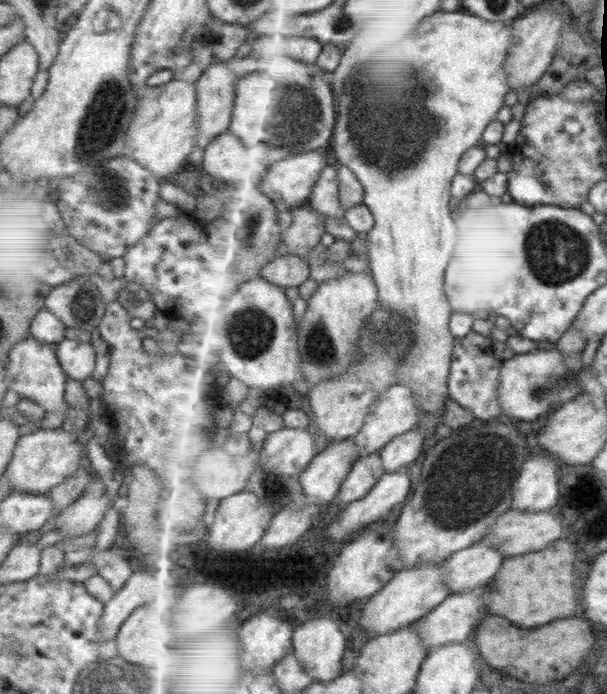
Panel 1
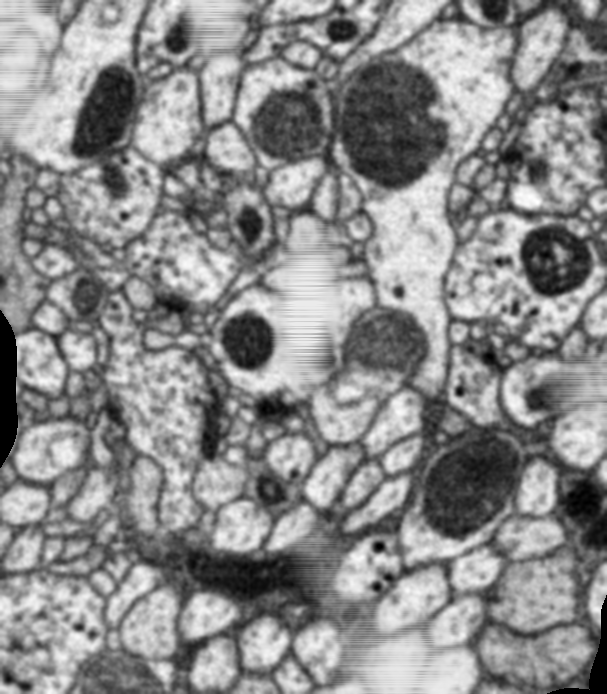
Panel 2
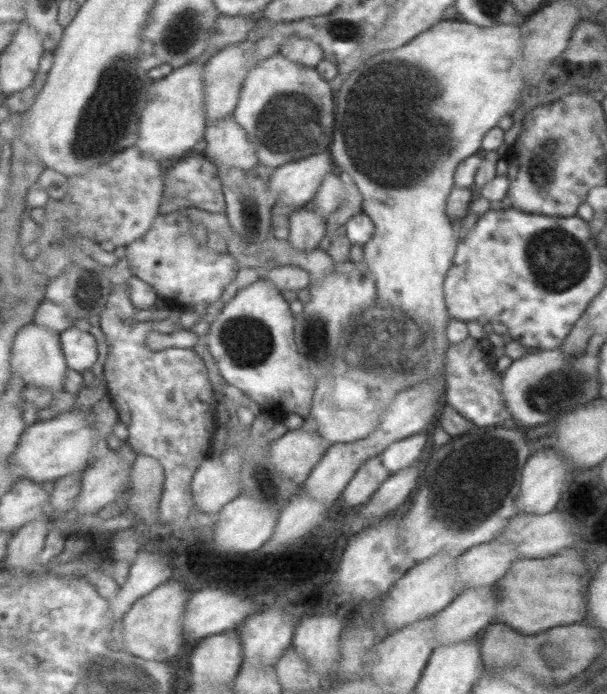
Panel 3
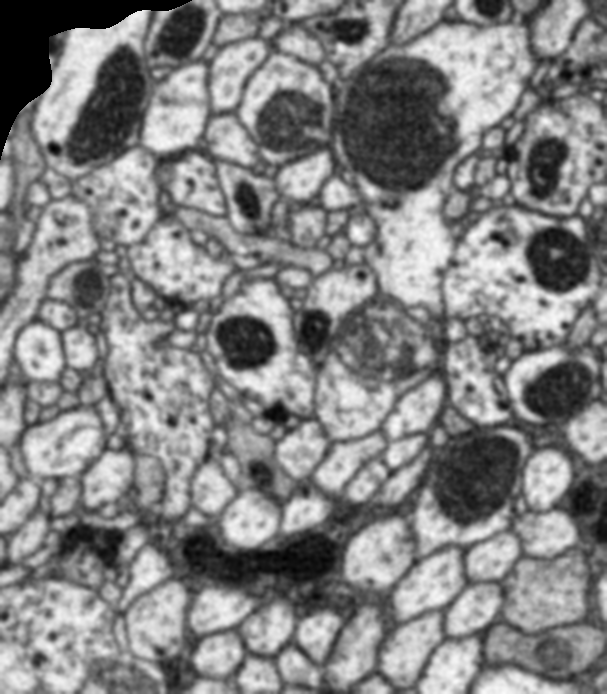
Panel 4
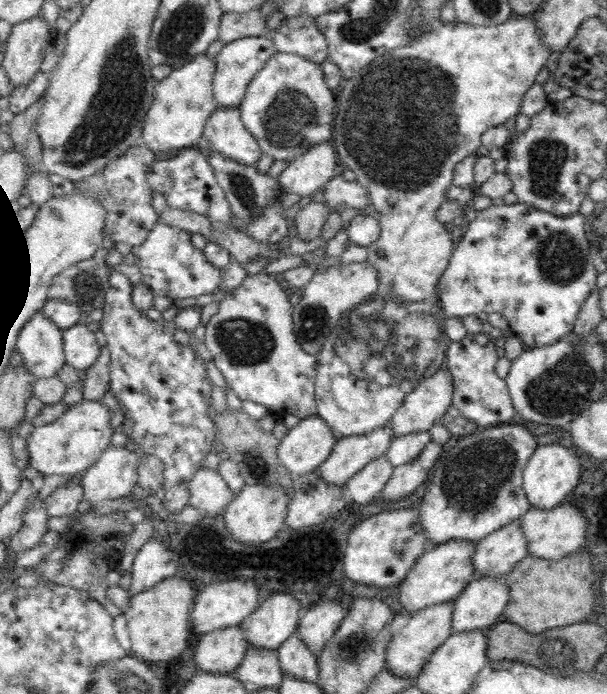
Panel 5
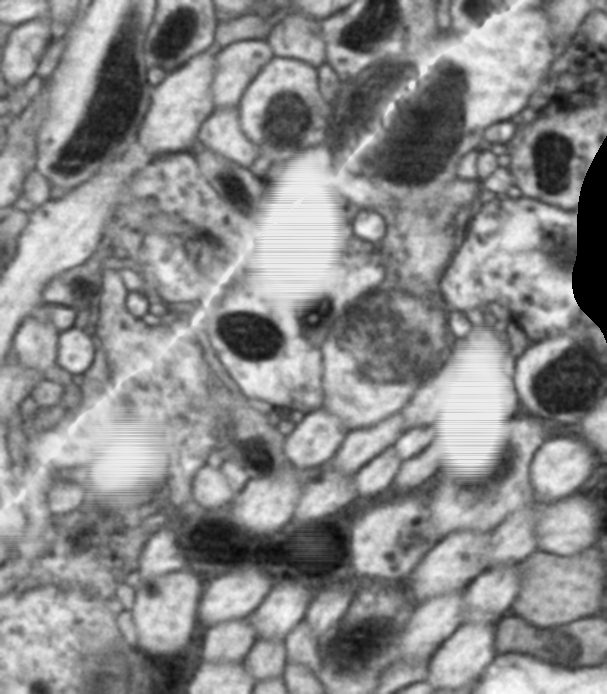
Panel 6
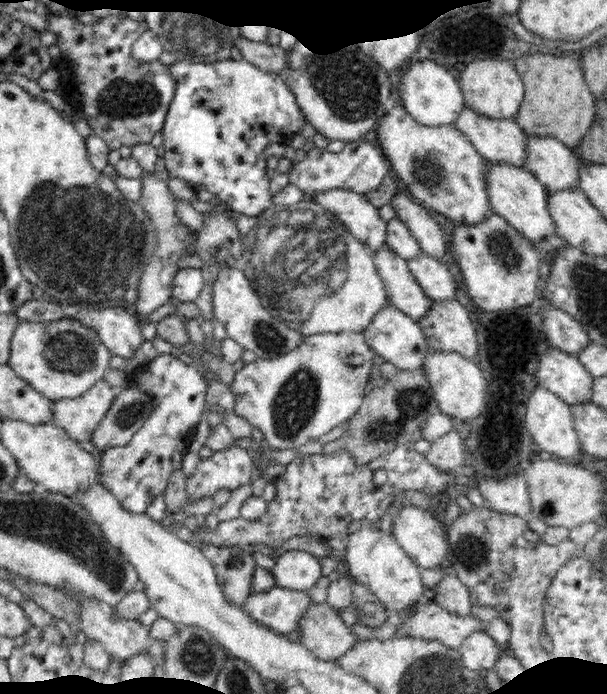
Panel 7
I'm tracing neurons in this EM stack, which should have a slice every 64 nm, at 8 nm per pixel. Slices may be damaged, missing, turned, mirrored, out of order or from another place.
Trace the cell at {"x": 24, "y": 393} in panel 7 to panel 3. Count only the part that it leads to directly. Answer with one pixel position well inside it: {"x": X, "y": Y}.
{"x": 225, "y": 73}

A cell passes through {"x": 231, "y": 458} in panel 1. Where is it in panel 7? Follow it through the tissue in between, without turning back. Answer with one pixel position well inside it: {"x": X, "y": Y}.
{"x": 446, "y": 453}

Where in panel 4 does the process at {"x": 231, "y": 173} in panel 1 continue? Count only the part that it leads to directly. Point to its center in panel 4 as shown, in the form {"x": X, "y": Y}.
{"x": 228, "y": 140}

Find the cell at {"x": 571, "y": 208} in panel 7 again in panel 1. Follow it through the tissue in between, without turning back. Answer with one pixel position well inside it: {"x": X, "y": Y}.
{"x": 389, "y": 664}

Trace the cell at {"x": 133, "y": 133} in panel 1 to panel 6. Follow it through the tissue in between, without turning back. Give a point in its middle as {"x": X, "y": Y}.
{"x": 184, "y": 101}

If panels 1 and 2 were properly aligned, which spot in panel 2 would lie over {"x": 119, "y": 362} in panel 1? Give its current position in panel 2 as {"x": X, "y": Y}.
{"x": 120, "y": 354}

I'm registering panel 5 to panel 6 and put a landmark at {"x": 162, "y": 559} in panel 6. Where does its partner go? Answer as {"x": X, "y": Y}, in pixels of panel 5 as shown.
{"x": 157, "y": 564}

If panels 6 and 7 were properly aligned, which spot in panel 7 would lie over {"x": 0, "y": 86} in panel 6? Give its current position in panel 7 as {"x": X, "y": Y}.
{"x": 31, "y": 641}

